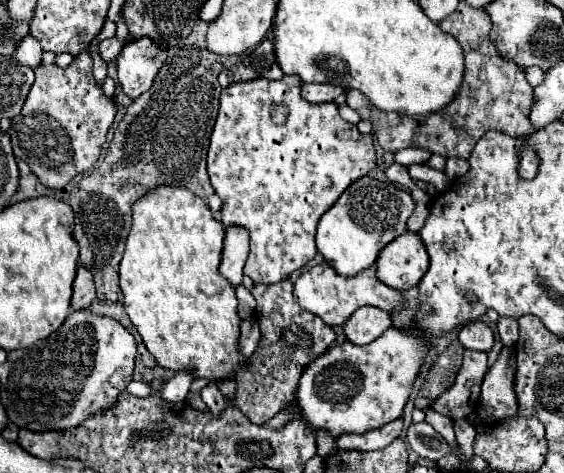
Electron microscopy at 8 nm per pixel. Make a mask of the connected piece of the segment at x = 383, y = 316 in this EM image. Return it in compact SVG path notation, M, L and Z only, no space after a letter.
M362 306L350 316L342 330L352 344L370 344L378 336L382 336L382 332L388 330L390 326L392 326L390 312L376 306Z

